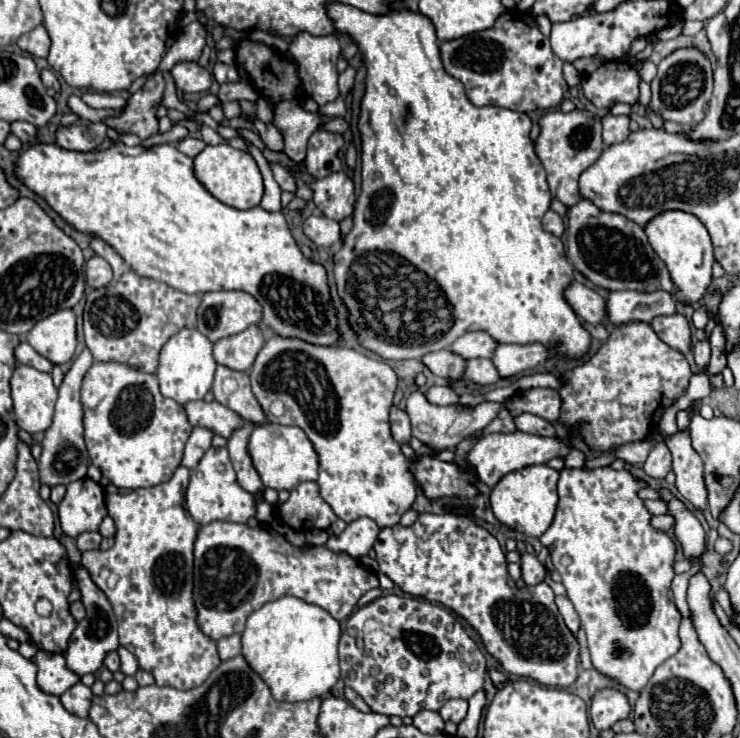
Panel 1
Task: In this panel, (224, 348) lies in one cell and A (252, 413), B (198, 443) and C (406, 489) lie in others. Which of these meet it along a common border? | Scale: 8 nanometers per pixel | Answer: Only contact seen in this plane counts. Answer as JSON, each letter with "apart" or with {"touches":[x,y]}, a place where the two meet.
{"A":{"touches":[232,368]},"B":"apart","C":{"touches":[257,354]}}

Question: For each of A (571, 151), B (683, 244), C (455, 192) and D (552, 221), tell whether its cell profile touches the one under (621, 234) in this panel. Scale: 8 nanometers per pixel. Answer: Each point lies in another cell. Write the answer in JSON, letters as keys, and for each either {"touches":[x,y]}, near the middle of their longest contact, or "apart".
{"A":{"touches":[575,204]},"B":{"touches":[661,259]},"C":{"touches":[567,257]},"D":{"touches":[565,227]}}

